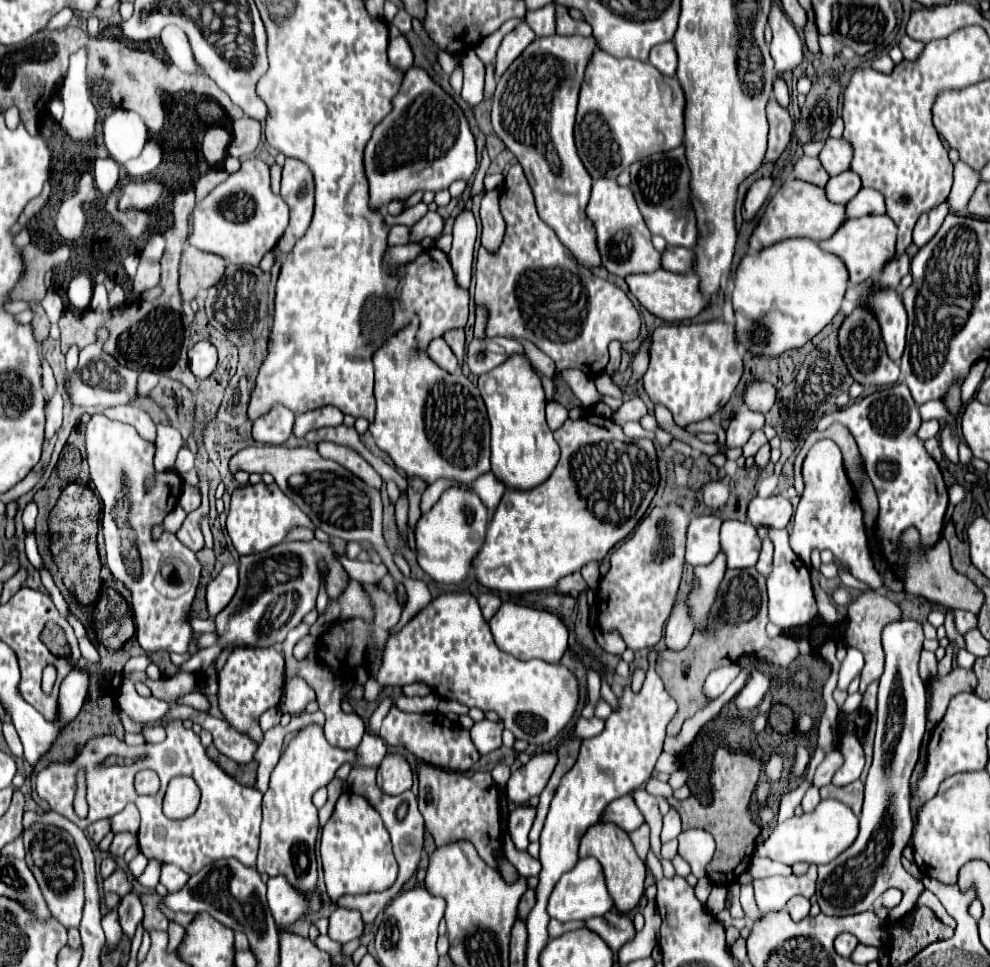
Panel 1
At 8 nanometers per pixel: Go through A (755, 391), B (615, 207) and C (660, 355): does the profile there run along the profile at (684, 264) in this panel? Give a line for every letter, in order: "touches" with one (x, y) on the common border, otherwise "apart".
A: apart
B: touches (661, 260)
C: apart

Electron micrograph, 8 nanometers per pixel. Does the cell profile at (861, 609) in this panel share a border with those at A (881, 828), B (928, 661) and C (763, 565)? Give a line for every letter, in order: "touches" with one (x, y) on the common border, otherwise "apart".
A: touches (882, 646)
B: apart
C: apart

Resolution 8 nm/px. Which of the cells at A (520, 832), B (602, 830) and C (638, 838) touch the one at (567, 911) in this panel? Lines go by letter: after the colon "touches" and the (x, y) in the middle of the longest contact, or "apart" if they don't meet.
A: apart
B: touches (604, 876)
C: apart

